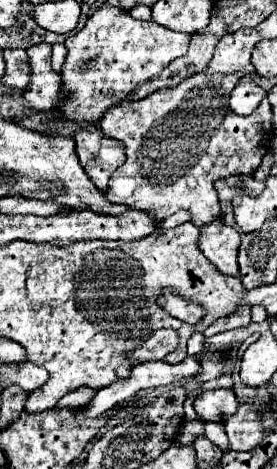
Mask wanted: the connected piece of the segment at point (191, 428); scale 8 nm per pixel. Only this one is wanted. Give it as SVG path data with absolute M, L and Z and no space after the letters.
M184 422L184 426L180 428L178 434L178 442L180 444L192 444L194 436L204 434L204 422Z

